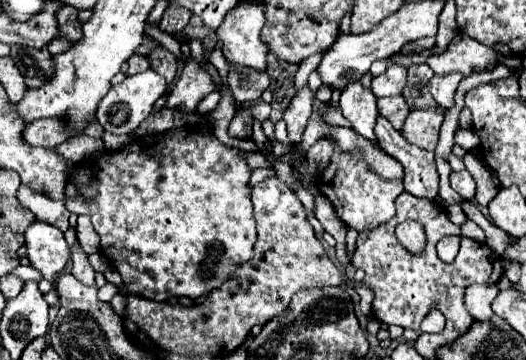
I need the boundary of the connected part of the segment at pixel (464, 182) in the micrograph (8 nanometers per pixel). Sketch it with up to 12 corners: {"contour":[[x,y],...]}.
{"contour":[[468,170],[452,172],[450,186],[464,198],[472,200],[476,182]]}

